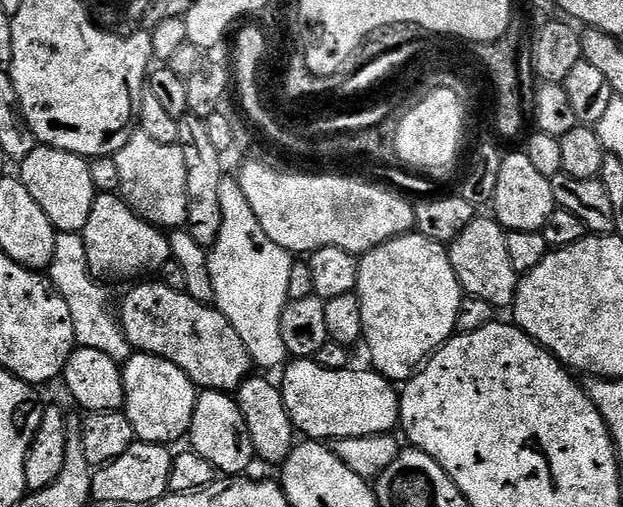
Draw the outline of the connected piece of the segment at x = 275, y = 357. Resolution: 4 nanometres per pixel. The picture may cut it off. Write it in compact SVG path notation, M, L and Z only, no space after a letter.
M225 178L218 195L222 201L222 230L208 252L215 307L228 319L230 326L238 330L238 338L242 338L247 346L257 369L279 369L289 359L286 342L282 342L280 323L282 310L289 302L293 253L278 246L278 242L262 230L262 222L258 222L254 210L250 210L250 202L246 200L239 179Z

